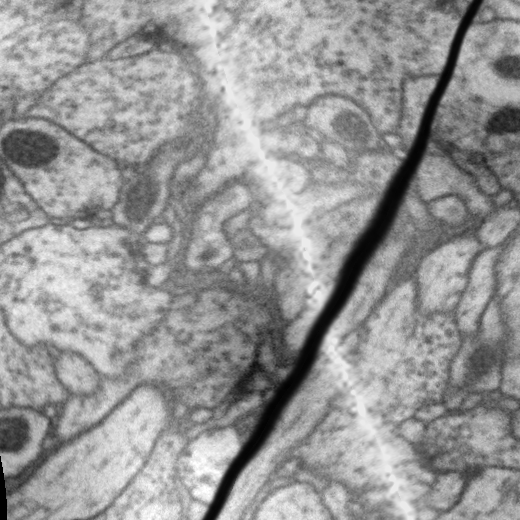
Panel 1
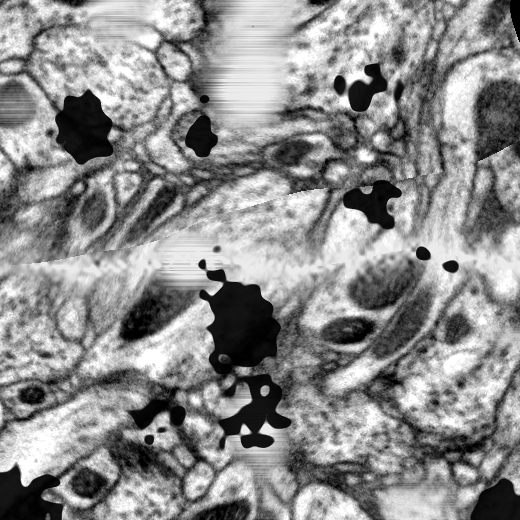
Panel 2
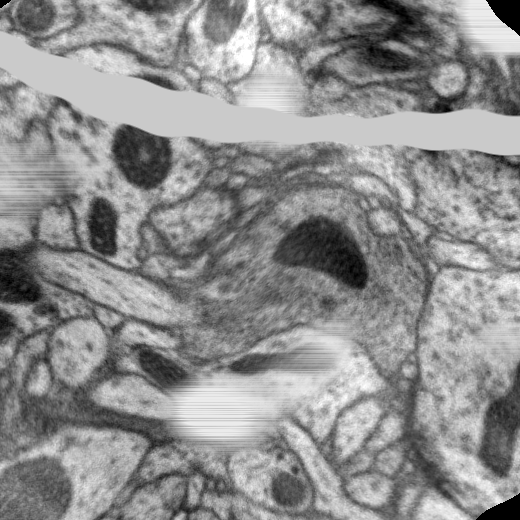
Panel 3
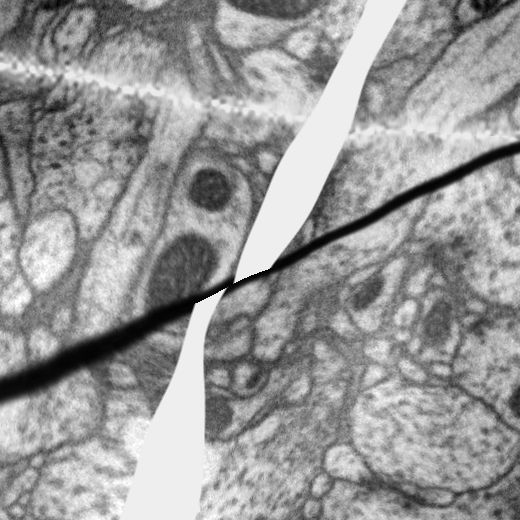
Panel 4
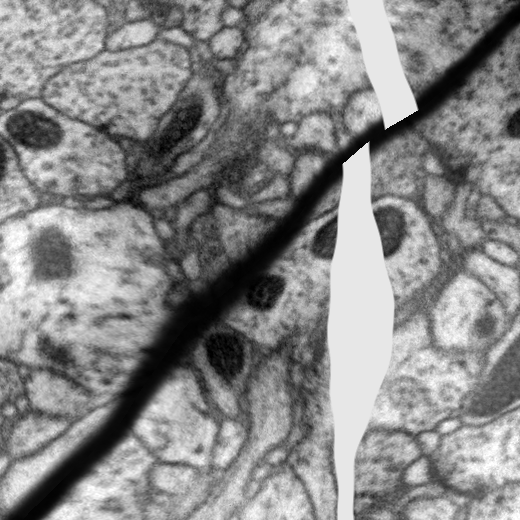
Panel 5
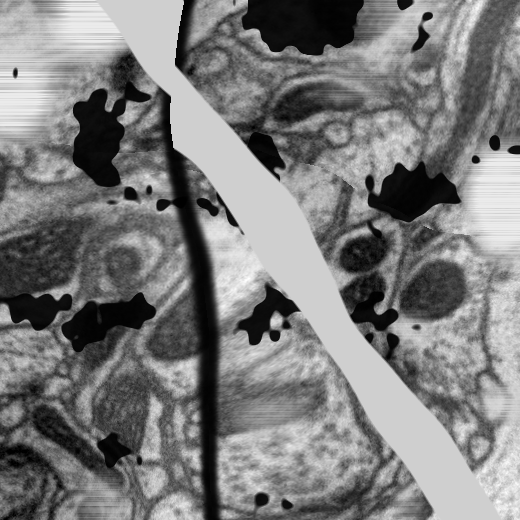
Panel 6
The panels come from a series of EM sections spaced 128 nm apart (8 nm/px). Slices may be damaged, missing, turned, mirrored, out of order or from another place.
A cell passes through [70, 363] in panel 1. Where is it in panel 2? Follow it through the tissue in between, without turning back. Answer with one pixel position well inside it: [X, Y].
[72, 319]

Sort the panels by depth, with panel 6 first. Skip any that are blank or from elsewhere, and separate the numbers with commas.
6, 2, 4, 1, 5, 3

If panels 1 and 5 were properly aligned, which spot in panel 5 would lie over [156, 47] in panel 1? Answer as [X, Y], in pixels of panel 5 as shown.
[160, 36]

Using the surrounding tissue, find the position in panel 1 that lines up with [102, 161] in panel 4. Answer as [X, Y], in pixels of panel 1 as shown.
[392, 335]

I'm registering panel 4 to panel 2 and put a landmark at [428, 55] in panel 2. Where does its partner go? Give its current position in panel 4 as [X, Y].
[40, 465]

